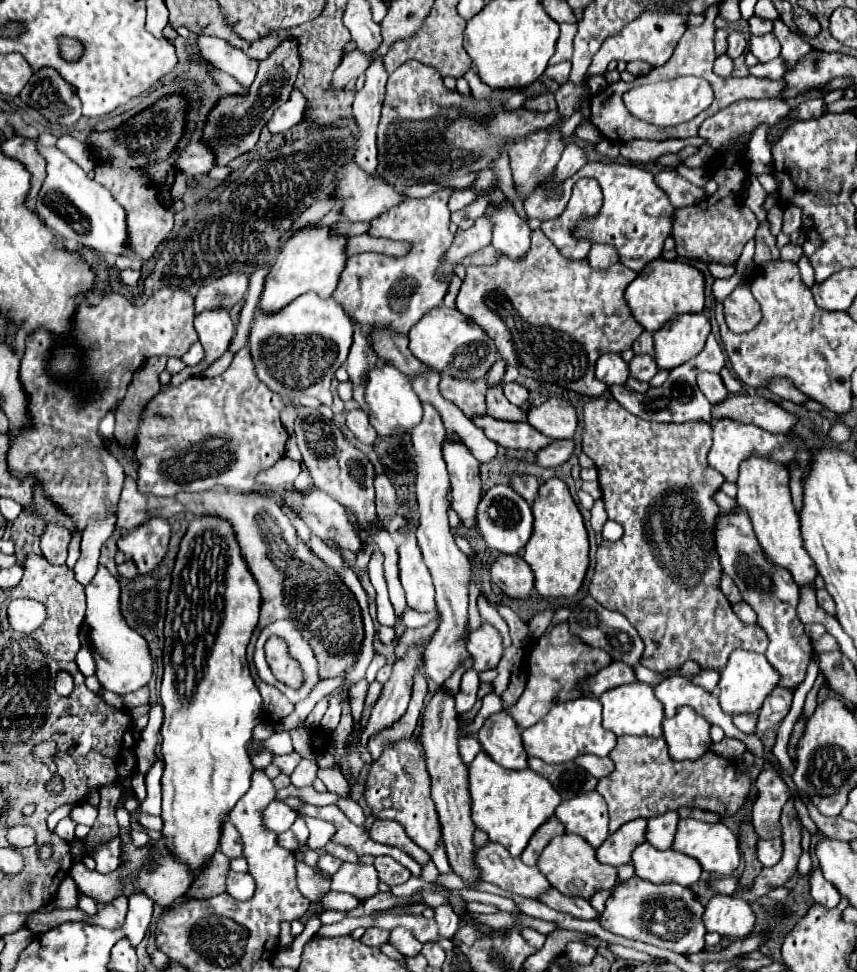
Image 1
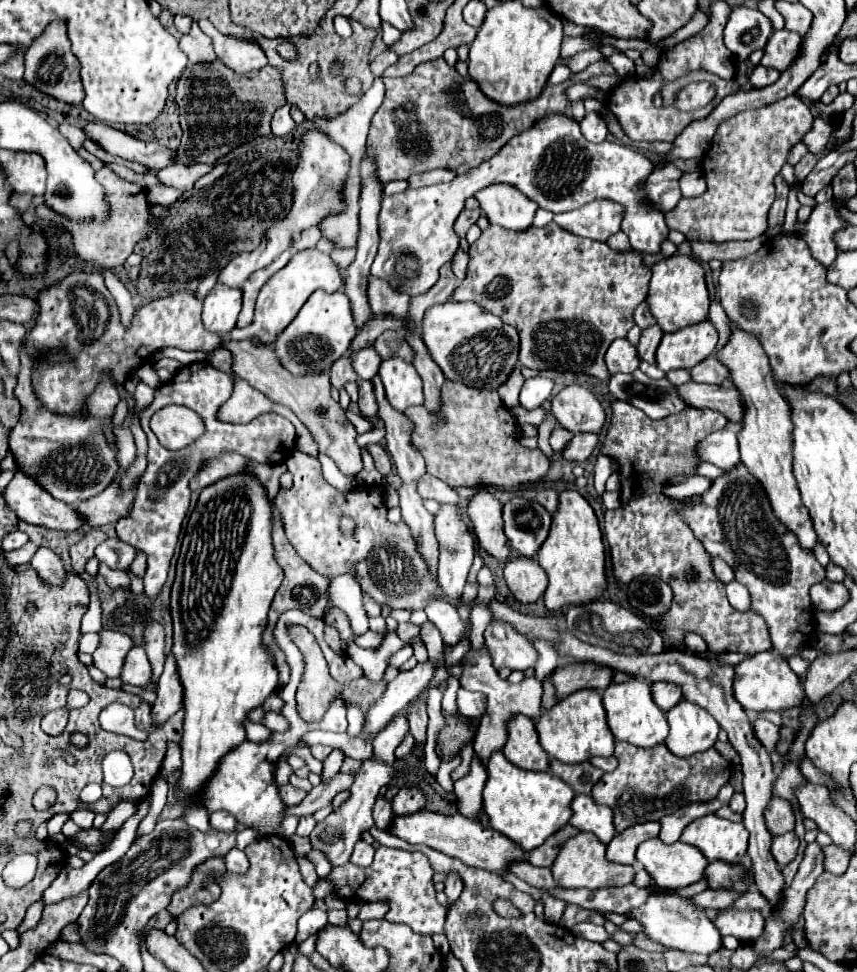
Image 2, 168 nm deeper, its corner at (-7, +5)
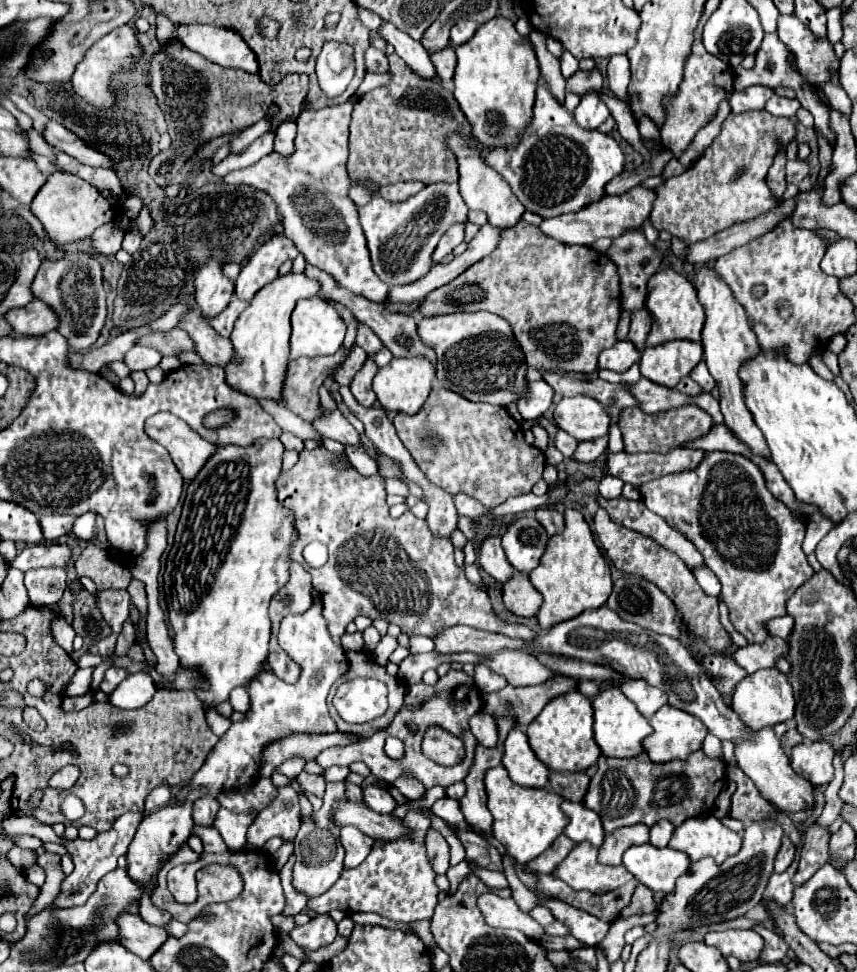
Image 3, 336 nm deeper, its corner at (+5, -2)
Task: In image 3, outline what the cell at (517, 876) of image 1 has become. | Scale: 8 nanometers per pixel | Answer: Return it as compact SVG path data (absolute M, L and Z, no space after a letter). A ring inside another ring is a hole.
M337 800L333 804L331 820L337 822L339 828L355 826L375 840L397 840L407 834L403 820L391 814L377 814L371 808L365 808L365 804L353 804L351 800Z

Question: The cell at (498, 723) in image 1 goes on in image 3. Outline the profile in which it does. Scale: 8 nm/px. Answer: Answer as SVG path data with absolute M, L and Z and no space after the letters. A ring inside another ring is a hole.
M513 728L505 740L503 766L507 768L509 778L521 786L545 788L549 782L549 768L535 756L521 728Z

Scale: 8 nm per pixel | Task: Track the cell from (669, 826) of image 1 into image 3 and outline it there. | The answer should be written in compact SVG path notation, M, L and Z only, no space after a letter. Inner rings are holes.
M667 820L657 822L655 826L651 826L651 844L657 846L657 848L667 846L669 840L671 840L671 836L673 836L673 830L675 830L675 826L669 824Z

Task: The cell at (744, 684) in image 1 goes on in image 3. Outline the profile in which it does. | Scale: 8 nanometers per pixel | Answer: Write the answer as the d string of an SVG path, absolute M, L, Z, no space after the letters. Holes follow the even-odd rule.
M767 668L767 670L757 670L755 674L749 674L745 680L741 680L735 688L733 710L739 714L739 718L753 730L761 730L767 726L775 726L781 722L787 722L793 718L795 712L795 698L793 698L793 688L783 672L777 668Z

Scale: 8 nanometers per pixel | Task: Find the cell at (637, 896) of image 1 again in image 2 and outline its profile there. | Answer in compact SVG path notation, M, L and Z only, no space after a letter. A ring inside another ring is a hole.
M651 887L651 889L653 889L653 893L647 897L645 905L629 909L627 913L623 913L627 919L639 921L643 925L643 933L651 941L657 941L657 943L661 943L665 947L689 951L689 953L711 955L711 953L719 951L719 947L721 947L721 933L717 933L715 923L707 917L707 911L703 907L695 905L691 901L691 897L677 895L675 891L659 889L659 887Z

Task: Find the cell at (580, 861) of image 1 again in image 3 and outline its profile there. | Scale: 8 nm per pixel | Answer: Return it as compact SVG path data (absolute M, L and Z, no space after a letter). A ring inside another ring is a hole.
M589 842L577 844L553 874L573 890L589 890L593 894L615 890L633 878L623 866L599 864L597 848Z

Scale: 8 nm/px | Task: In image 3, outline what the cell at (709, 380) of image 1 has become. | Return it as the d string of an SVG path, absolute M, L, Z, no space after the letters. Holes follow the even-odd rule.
M701 360L695 368L693 368L693 372L691 372L691 378L697 382L697 384L701 384L707 392L711 392L715 386L717 386L717 382L713 380L713 376L709 374L709 370L707 370L707 364Z

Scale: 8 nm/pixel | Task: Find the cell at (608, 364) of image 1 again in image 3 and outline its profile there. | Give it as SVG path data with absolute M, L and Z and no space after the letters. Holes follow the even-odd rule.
M619 340L615 346L605 348L599 354L599 368L609 368L613 372L627 372L635 362L639 362L641 352L631 340Z

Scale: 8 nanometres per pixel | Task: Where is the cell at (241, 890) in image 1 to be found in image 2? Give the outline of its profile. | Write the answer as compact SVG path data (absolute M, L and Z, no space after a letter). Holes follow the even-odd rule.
M237 847L231 849L231 851L225 855L225 865L227 865L227 871L229 871L229 873L235 873L235 875L241 875L241 873L247 873L247 871L249 871L247 855L245 855L243 851L239 851Z

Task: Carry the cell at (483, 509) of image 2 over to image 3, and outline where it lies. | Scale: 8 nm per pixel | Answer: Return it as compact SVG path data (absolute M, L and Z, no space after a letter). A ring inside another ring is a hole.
M499 538L483 542L481 552L479 552L479 564L485 572L489 572L501 584L505 580L509 580L509 576L513 576L513 572L515 572L515 568L505 558L505 552L503 552Z

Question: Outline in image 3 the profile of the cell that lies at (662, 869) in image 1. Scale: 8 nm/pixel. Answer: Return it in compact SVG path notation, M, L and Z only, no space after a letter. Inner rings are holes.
M651 844L633 846L623 854L623 866L653 892L669 894L675 880L687 872L691 860L671 848L655 848Z

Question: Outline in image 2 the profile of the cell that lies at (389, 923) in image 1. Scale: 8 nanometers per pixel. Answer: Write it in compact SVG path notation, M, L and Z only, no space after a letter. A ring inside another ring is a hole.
M379 847L375 851L375 861L367 869L359 869L357 865L351 867L335 867L329 873L329 879L333 881L333 889L339 897L349 901L379 901L389 899L389 913L385 915L391 923L405 923L419 935L437 935L443 933L445 927L445 913L447 909L437 903L435 889L431 883L433 869L429 861L421 853L407 853L399 849ZM379 869L391 869L393 873L373 873Z

